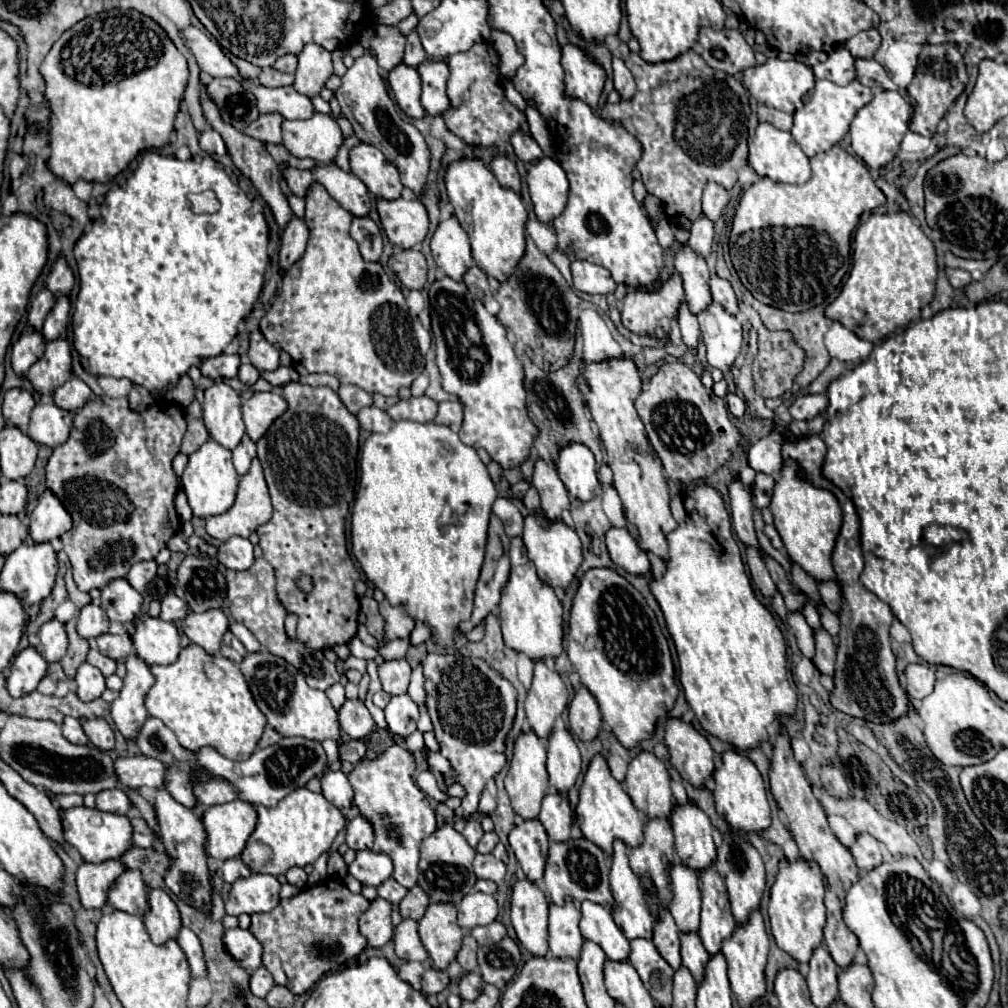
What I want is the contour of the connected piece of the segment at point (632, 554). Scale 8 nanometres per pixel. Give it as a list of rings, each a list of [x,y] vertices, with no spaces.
[[[610,528],[606,534],[606,546],[612,562],[634,576],[650,574],[650,562],[644,550],[636,544],[636,540],[622,528]]]

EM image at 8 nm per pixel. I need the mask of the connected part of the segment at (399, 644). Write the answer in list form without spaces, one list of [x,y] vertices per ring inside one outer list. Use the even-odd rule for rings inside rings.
[[[398,638],[398,640],[390,642],[388,646],[380,648],[378,652],[380,652],[386,660],[392,660],[392,658],[402,658],[402,656],[406,656],[408,646],[410,646],[410,642],[408,642],[408,640],[400,640],[400,638]]]

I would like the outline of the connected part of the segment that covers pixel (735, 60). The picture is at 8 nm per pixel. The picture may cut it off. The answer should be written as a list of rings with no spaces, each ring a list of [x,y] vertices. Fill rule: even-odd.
[[[702,28],[698,42],[702,46],[702,58],[714,70],[736,74],[750,66],[756,66],[754,52],[746,44],[740,30]]]

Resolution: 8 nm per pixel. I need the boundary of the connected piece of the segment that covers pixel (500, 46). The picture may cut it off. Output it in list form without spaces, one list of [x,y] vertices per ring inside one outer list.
[[[492,30],[490,40],[494,40],[494,48],[500,56],[500,76],[502,76],[502,80],[514,78],[518,66],[522,66],[522,62],[524,62],[522,54],[518,52],[514,38],[510,38],[510,34],[506,34],[506,32]]]

